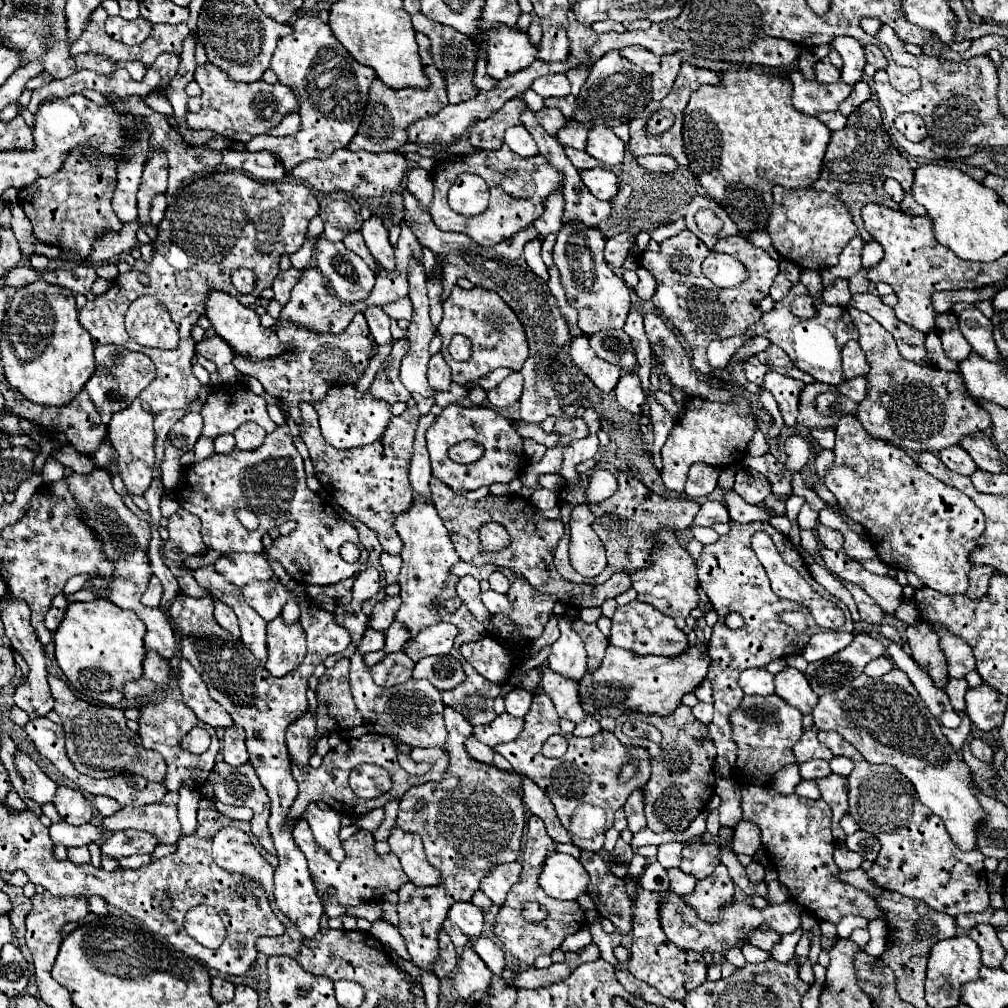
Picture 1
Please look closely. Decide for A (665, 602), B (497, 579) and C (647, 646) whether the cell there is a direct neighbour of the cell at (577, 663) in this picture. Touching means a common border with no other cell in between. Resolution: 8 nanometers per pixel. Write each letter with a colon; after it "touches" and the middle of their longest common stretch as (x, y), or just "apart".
A: apart
B: apart
C: apart

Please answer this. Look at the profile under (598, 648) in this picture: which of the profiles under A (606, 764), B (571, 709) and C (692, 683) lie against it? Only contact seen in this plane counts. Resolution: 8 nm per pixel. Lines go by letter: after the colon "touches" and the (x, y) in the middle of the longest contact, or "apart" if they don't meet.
A: apart
B: apart
C: touches (601, 661)

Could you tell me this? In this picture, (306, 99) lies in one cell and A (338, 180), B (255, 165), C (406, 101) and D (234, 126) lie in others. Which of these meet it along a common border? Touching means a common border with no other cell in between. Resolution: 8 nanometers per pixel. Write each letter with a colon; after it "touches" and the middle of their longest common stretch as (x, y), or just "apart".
A: touches (315, 158)
B: touches (272, 154)
C: touches (364, 112)
D: touches (292, 92)

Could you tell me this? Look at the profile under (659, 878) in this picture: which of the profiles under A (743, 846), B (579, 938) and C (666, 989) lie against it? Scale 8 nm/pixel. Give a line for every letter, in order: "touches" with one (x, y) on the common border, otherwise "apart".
A: apart
B: apart
C: touches (652, 890)

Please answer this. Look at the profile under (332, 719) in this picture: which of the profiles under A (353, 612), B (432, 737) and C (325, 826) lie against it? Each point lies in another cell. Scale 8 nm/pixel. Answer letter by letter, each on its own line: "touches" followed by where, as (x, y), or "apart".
A: touches (337, 661)
B: touches (351, 692)
C: apart

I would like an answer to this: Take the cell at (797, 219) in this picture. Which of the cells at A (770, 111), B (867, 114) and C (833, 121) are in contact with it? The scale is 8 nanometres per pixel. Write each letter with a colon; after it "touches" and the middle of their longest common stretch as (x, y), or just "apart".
A: touches (772, 198)
B: touches (839, 201)
C: apart

